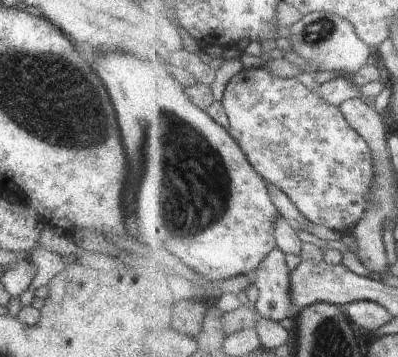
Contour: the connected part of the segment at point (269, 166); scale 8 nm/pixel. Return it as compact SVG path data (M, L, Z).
M249 62L247 68L243 69L237 76L234 76L231 82L228 82L224 92L224 98L221 101L223 102L229 120L228 131L233 135L233 138L236 138L236 141L240 143L245 156L247 156L249 162L253 165L253 168L255 168L267 183L271 183L281 190L307 221L314 224L321 224L321 226L325 226L331 230L337 230L340 234L344 231L354 232L356 226L364 220L364 217L370 211L376 211L381 208L380 202L376 199L376 190L374 189L374 183L376 182L376 164L372 154L372 148L352 127L352 123L345 118L340 107L325 102L317 94L315 89L307 88L307 86L301 84L295 76L290 79L284 79L267 72L262 66Z

